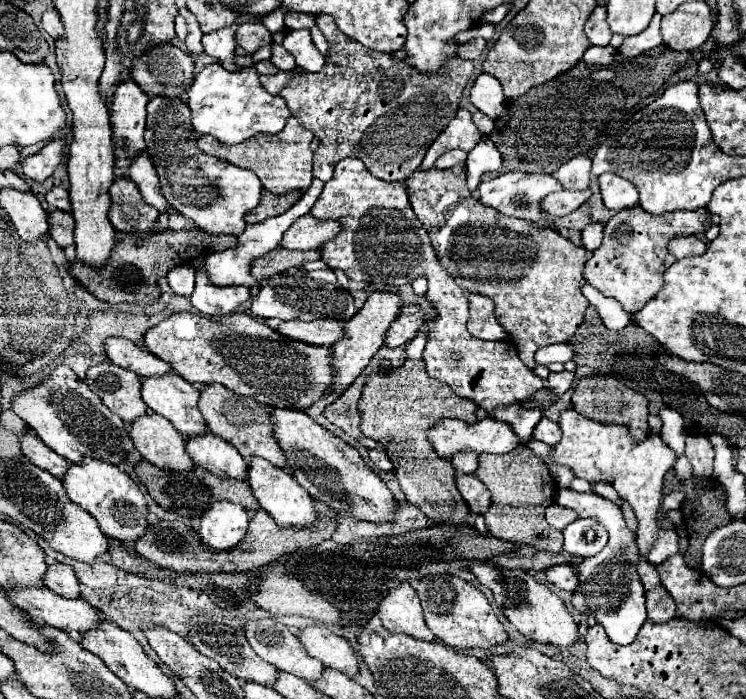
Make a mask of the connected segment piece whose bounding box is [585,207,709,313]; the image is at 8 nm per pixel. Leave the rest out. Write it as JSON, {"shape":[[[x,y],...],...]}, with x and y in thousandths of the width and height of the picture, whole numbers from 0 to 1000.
{"shape":[[[843,296],[824,305],[808,330],[808,348],[784,376],[784,399],[811,425],[827,428],[840,448],[851,448],[873,431],[889,411],[889,388],[905,373],[894,359],[897,342],[934,336],[948,330],[950,302],[902,302],[891,308],[867,308],[859,296]]]}

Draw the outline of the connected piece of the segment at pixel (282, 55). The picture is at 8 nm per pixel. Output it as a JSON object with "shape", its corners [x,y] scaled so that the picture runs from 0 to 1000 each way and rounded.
{"shape":[[[363,62],[363,90],[371,99],[395,99],[395,84],[374,62]]]}

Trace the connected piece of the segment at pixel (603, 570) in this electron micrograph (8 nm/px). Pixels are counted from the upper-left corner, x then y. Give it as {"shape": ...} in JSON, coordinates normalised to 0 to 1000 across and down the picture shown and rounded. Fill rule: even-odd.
{"shape":[[[749,700],[744,717],[755,725],[763,725],[776,734],[776,740],[795,740],[800,742],[816,763],[819,777],[808,783],[808,788],[798,797],[782,800],[771,811],[771,823],[776,828],[776,840],[768,848],[768,868],[776,877],[795,880],[800,891],[811,897],[814,911],[827,923],[843,923],[851,917],[859,894],[867,888],[865,877],[865,843],[859,825],[854,820],[857,791],[854,791],[854,771],[838,748],[832,725],[824,720],[798,708],[798,705],[773,705],[765,700]]]}

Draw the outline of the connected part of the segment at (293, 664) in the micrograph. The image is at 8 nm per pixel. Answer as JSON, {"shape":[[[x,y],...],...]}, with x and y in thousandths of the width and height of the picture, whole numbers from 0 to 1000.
{"shape":[[[350,886],[350,888],[331,888],[328,891],[328,911],[334,917],[334,923],[342,928],[342,934],[369,951],[371,957],[377,960],[385,960],[385,963],[393,963],[409,974],[422,974],[422,971],[430,971],[433,966],[433,948],[428,948],[425,943],[420,943],[417,937],[412,937],[406,931],[406,920],[401,920],[401,911],[387,906],[387,900],[382,900],[379,891],[371,891],[366,886]]]}

